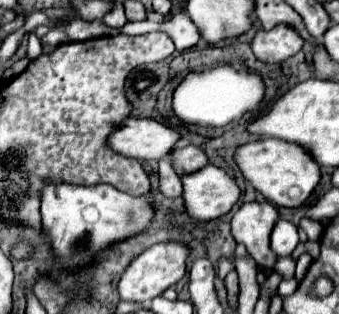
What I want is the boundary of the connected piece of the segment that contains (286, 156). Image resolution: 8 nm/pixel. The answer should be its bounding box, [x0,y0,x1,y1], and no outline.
[234,138,320,208]

